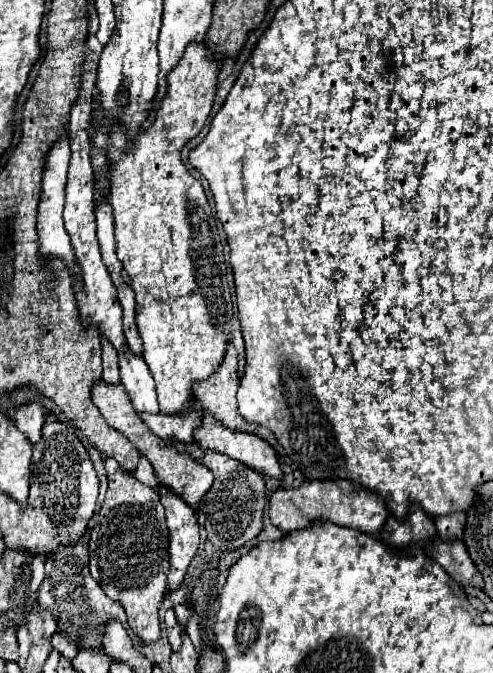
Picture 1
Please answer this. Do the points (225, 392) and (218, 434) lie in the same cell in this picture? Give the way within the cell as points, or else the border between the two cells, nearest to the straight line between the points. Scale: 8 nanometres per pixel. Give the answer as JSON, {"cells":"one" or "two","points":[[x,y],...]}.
{"cells":"two","points":[[203,412],[210,412],[214,419],[220,420],[223,426],[229,428],[229,430],[259,435],[271,444],[279,457]]}

